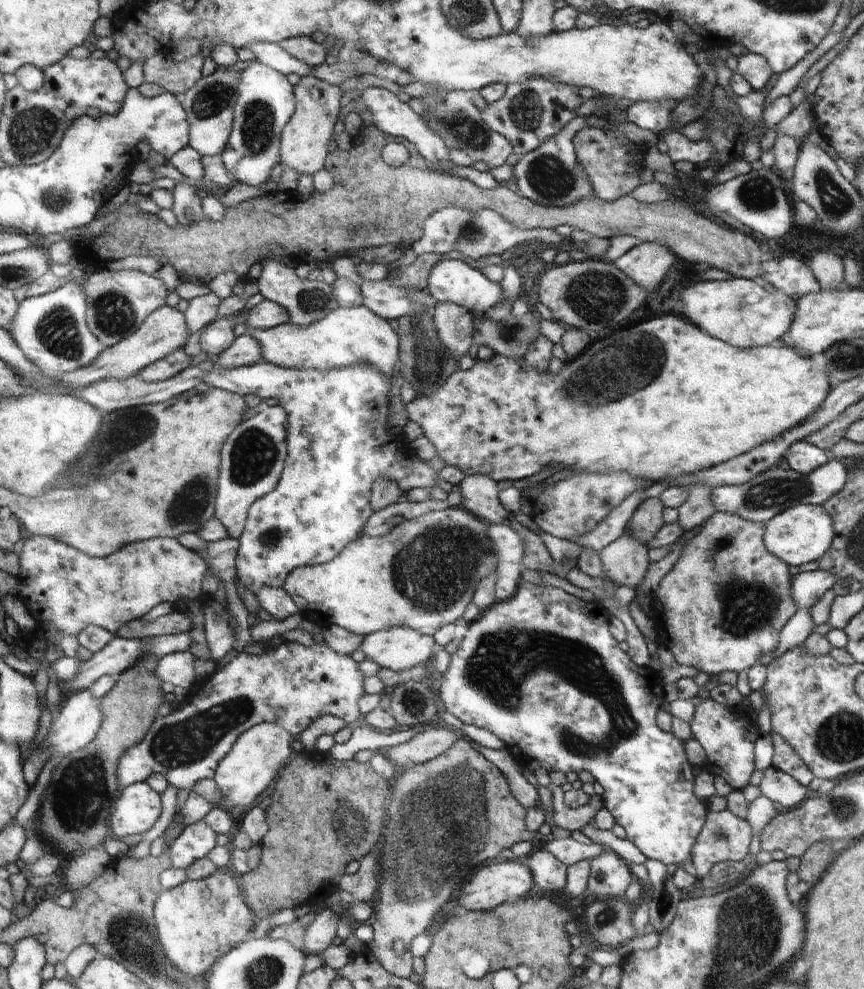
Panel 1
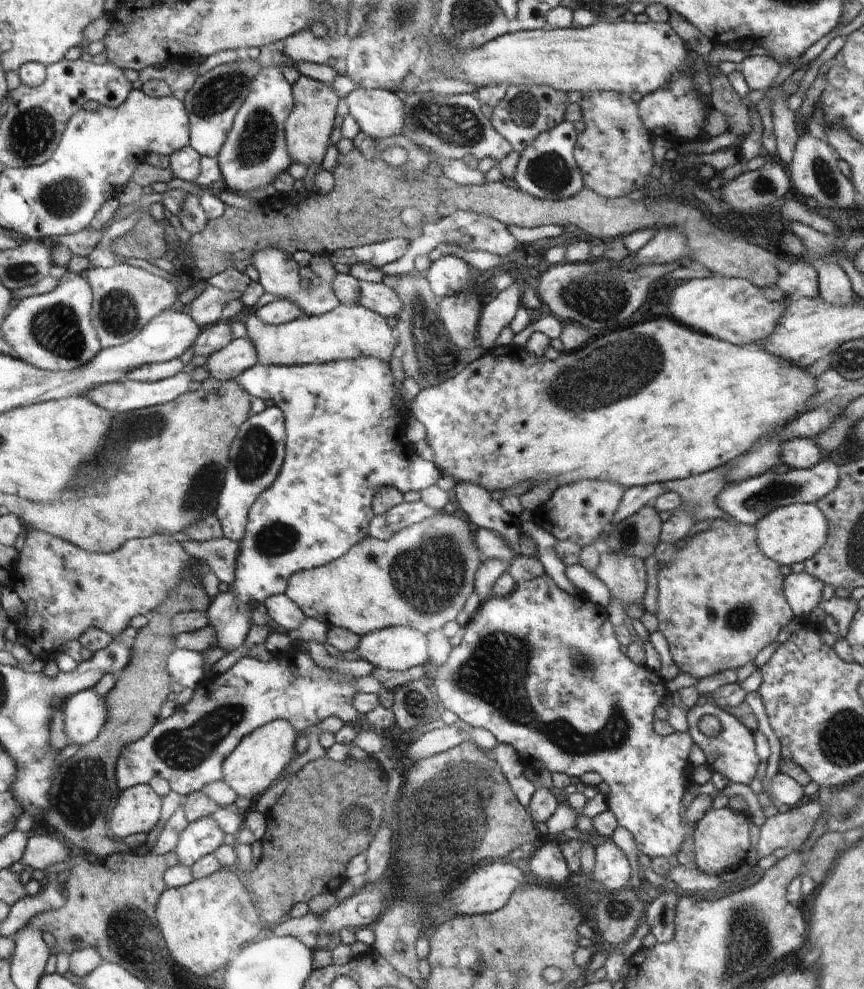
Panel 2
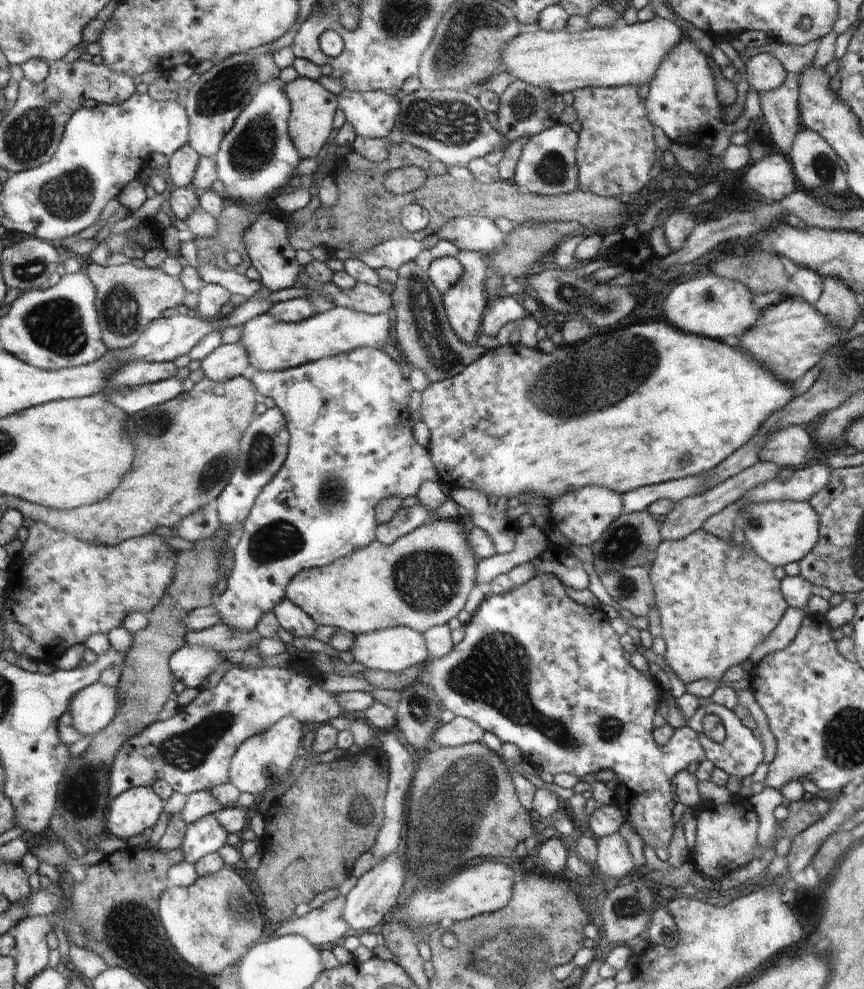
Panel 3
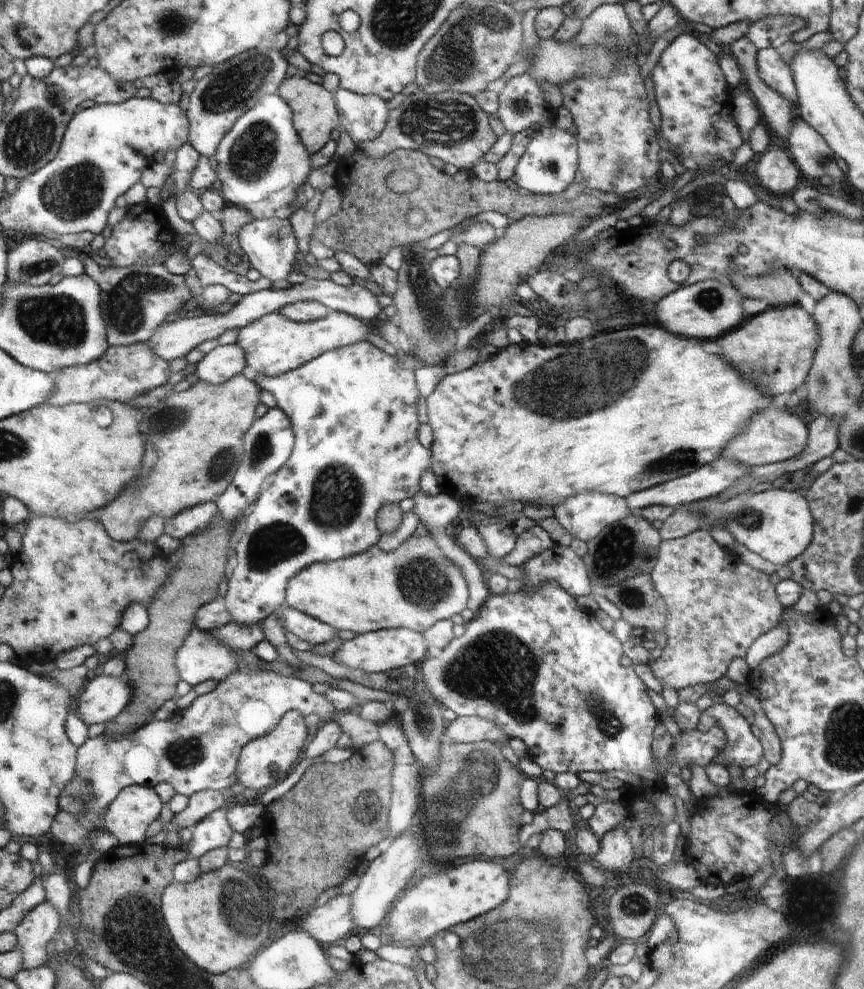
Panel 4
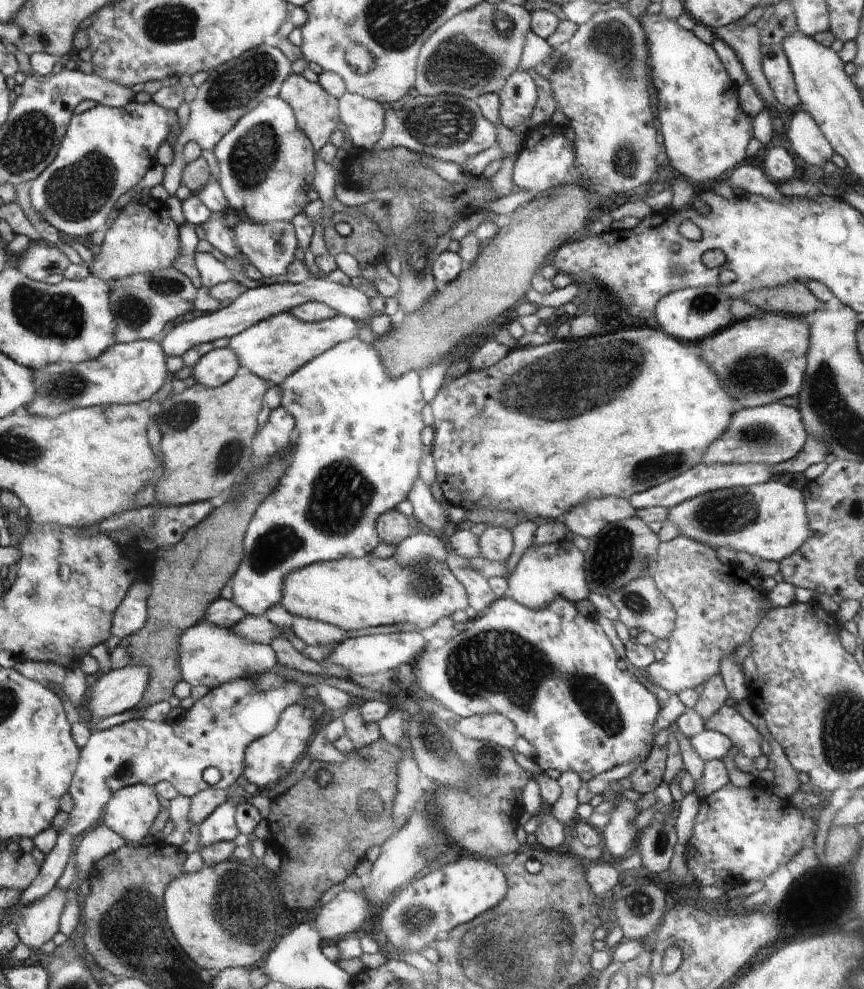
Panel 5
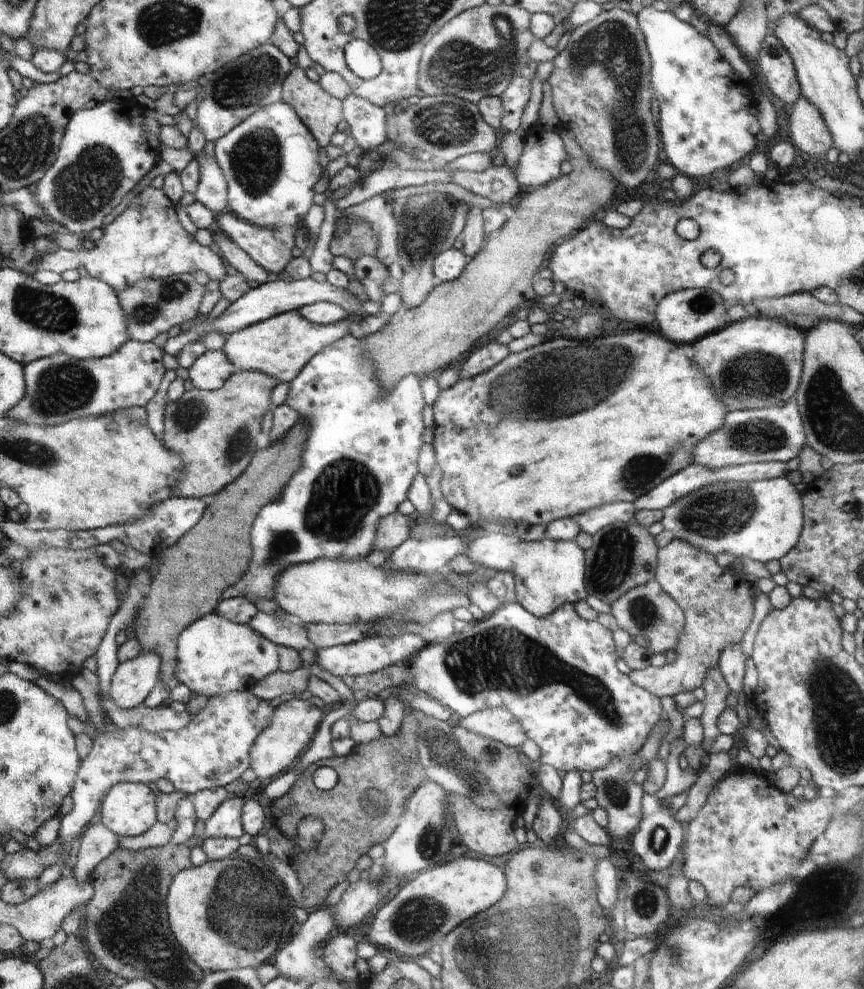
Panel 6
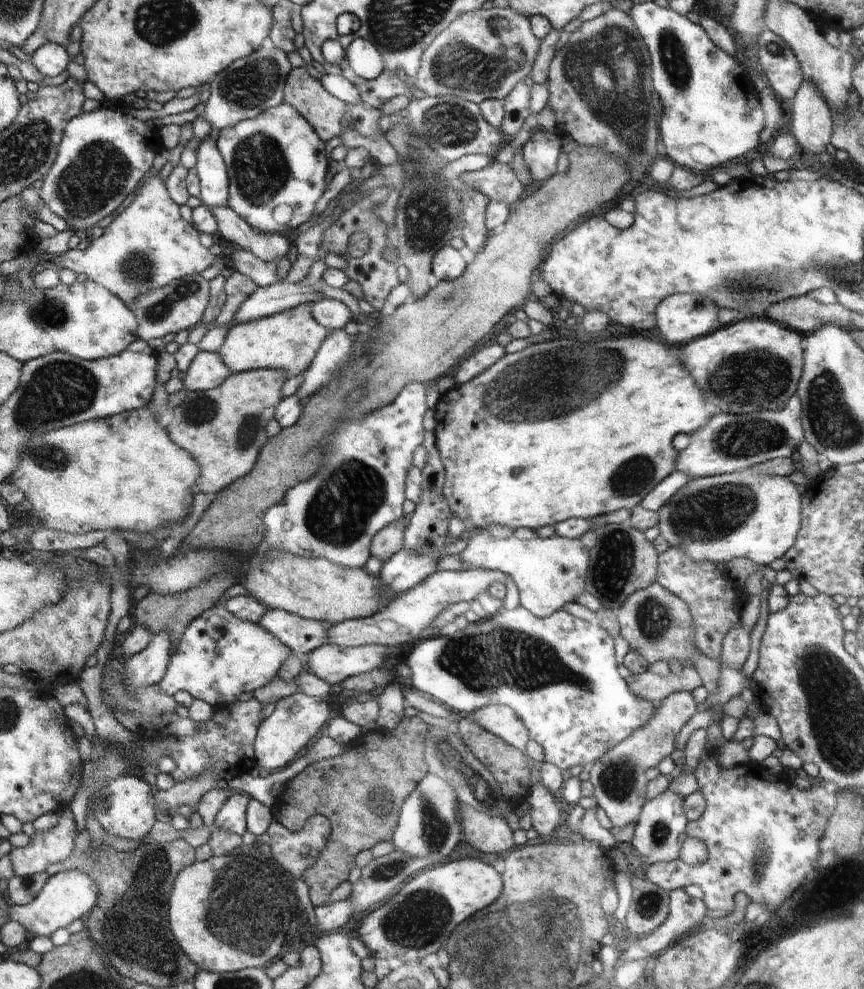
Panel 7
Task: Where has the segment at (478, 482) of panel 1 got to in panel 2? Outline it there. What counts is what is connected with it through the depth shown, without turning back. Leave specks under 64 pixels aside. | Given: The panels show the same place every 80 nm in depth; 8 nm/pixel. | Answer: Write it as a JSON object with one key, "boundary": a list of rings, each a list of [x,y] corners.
{"boundary":[[[457,482],[454,487],[454,494],[458,504],[466,514],[472,525],[477,529],[485,528],[497,532],[508,550],[518,553],[520,549],[520,537],[522,535],[522,521],[517,515],[508,514],[499,501],[494,500],[487,491],[480,485],[469,482]]]}

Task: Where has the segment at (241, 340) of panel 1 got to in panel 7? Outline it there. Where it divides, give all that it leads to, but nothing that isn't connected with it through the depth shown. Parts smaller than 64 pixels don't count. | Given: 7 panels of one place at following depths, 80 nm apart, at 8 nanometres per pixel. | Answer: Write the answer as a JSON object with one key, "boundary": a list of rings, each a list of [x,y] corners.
{"boundary":[[[200,351],[192,360],[183,383],[188,391],[207,391],[215,389],[232,374],[218,353]]]}

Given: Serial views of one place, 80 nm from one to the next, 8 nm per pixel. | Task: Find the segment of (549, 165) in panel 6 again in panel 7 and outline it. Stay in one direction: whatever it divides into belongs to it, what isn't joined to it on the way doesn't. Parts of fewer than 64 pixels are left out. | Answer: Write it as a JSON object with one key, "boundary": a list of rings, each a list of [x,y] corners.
{"boundary":[[[534,127],[531,137],[521,150],[533,181],[548,180],[556,174],[556,161],[562,147],[561,139],[559,132],[549,133],[542,128]]]}

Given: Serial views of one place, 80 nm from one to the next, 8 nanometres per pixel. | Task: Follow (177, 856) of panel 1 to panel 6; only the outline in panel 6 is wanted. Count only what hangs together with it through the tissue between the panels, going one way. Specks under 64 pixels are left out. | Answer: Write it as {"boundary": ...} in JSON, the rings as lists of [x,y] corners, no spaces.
{"boundary":[[[230,795],[222,805],[212,814],[212,817],[206,822],[204,834],[207,838],[236,838],[239,839],[245,832],[243,829],[242,816],[244,802],[246,796],[243,795]]]}

